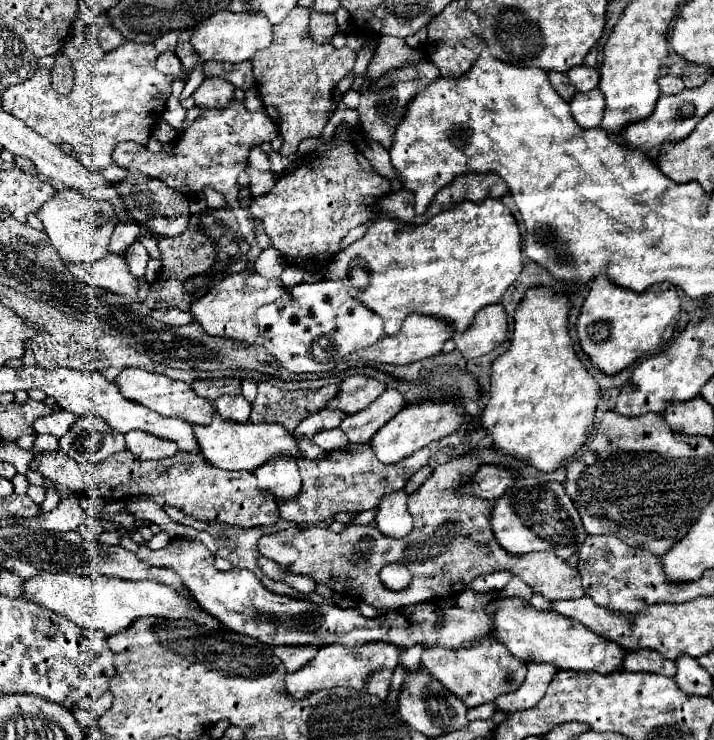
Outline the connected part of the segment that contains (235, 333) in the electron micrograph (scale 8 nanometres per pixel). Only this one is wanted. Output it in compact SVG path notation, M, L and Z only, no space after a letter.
M244 271L240 275L228 275L226 279L222 279L220 291L216 291L216 293L210 291L202 299L196 299L190 307L190 313L194 315L194 319L202 325L202 329L208 335L254 343L256 337L258 337L256 309L266 305L266 303L276 301L278 297L282 297L284 291L286 289L280 285L278 279L264 279L256 273L252 275L252 273Z

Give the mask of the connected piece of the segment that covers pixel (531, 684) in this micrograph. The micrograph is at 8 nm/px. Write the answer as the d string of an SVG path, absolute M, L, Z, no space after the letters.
M530 663L522 687L518 687L508 695L500 695L500 699L494 701L496 709L506 713L506 711L526 711L536 707L536 703L544 697L546 687L550 685L556 671L558 669L548 667L548 663Z

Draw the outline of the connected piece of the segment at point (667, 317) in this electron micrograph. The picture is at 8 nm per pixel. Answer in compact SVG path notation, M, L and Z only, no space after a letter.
M598 275L590 283L588 297L576 321L578 341L592 365L602 375L612 377L642 355L654 353L664 341L668 341L676 329L678 313L680 289L674 289L670 283L652 285L646 293L636 293L614 285L604 275Z

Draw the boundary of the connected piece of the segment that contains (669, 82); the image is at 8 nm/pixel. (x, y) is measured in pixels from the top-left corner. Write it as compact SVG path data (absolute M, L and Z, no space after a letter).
M666 75L666 77L660 77L658 79L658 85L660 85L660 91L664 95L676 95L684 89L684 83L680 77L674 77L674 75Z

